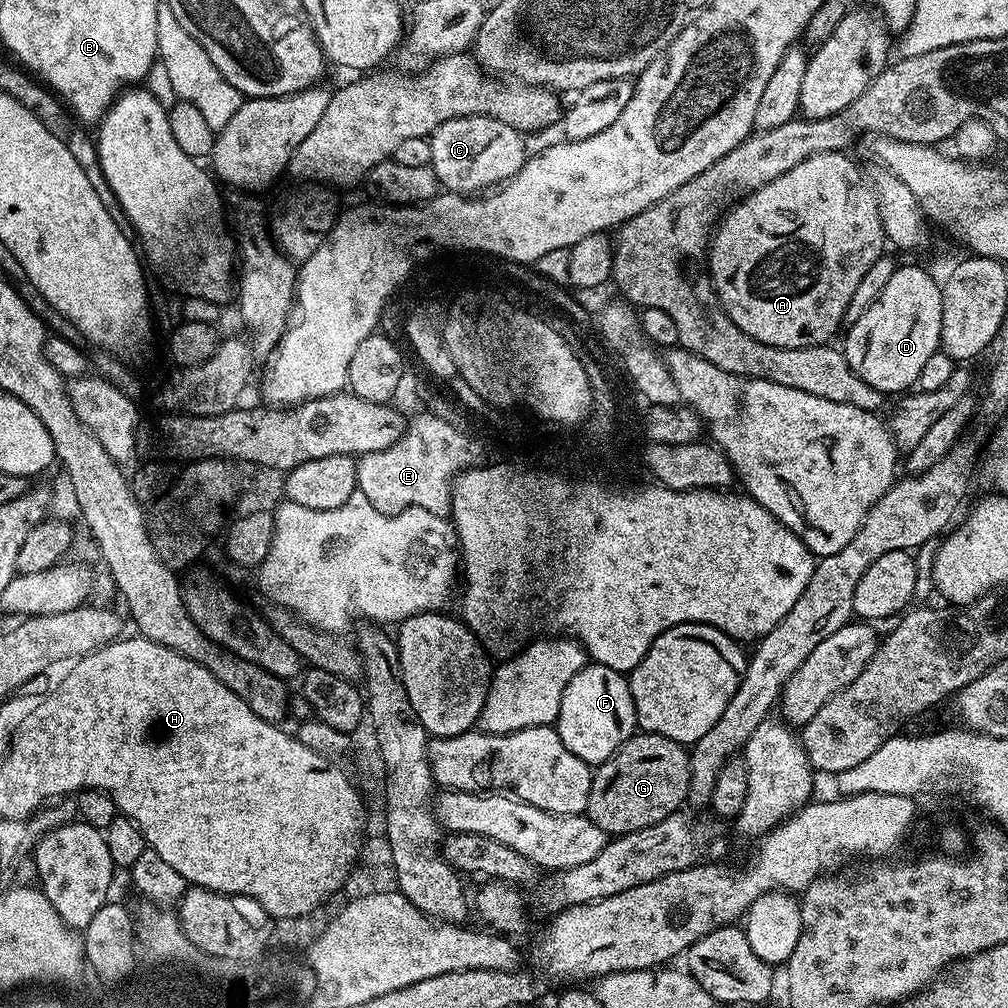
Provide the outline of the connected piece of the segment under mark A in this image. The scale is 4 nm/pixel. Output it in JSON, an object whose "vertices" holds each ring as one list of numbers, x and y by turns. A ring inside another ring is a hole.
{"vertices":[[831,152,830,154,814,154,814,158,806,158,806,162,798,162,798,166,794,166,794,170,786,170,786,174,782,174,782,178,774,178,774,182,770,182,766,186,762,186,756,192,749,192,739,202,733,203,731,207,723,213,722,219,717,223,714,229,714,235,710,241,710,247,706,257,706,268,710,273,710,279,716,289,717,296,724,303,724,308,730,314,730,318,742,330,746,330,746,334,750,334,750,338,758,338,758,342,766,342,766,346,774,346,775,348,801,348,802,346,818,346,819,344,828,344,831,336,835,334,844,324,844,315,850,306,850,300,854,298,854,290,858,290,858,282,862,282,862,277,866,275,866,270,870,270,870,266,874,266,874,262,878,262,878,258,885,255,886,239,883,232,882,220,879,217,878,202,873,192,873,186,860,173,860,168,854,161,844,152]]}

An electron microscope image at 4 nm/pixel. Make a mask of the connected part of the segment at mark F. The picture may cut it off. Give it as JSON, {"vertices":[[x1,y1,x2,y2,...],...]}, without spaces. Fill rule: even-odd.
{"vertices":[[595,662,585,664,582,670,578,670,578,674,574,674,570,686,566,686,566,694,562,694,562,706,558,710,554,727,562,738,566,750,570,750,570,754,582,758,582,762,586,762,589,766,606,763,638,728,628,676,618,670,610,670,610,666,602,666]]}

